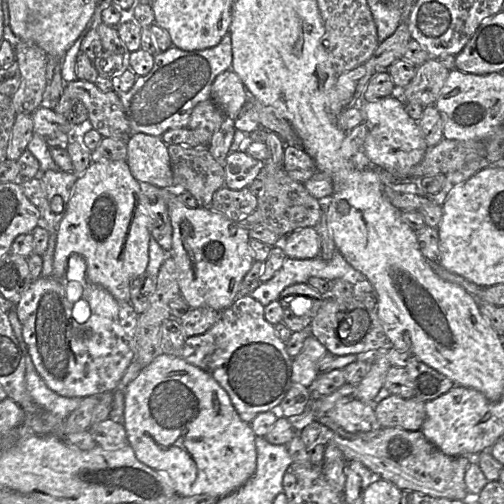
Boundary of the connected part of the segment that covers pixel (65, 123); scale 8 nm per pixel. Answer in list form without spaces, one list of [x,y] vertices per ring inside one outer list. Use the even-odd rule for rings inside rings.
[[[39,107],[33,114],[34,134],[41,137],[48,136],[54,132],[63,132],[70,139],[77,139],[83,142],[83,135],[93,127],[89,121],[80,125],[73,125],[63,115],[55,113],[52,109]]]

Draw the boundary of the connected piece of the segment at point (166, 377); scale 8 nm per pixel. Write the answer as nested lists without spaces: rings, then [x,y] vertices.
[[[160,354],[124,389],[123,426],[136,458],[168,480],[175,495],[225,497],[242,487],[256,470],[256,435],[243,422],[226,391],[202,369],[181,357]]]

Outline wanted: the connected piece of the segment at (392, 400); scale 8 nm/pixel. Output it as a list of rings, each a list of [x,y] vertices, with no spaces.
[[[390,394],[374,405],[378,422],[384,428],[401,428],[404,430],[420,430],[425,419],[425,402],[415,395],[402,398]]]

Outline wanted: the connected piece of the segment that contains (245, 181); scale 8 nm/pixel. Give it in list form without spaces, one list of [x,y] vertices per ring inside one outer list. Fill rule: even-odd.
[[[230,152],[224,164],[225,186],[232,190],[248,187],[260,173],[262,161],[246,152]]]

